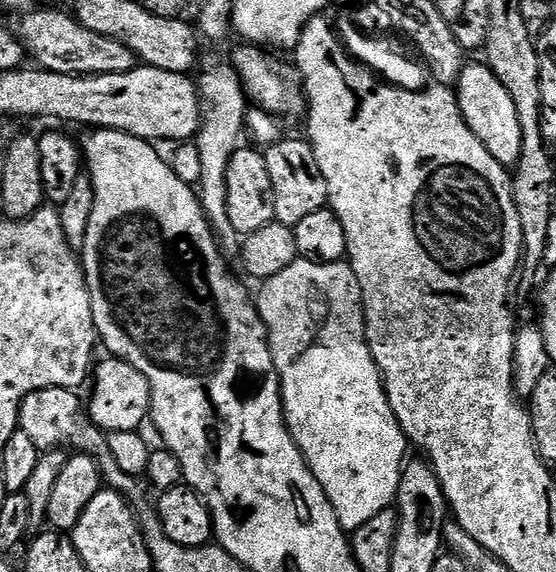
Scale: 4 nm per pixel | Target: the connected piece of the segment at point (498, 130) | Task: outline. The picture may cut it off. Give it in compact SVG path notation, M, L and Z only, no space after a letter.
M486 63L465 64L455 83L454 92L470 131L482 139L486 151L490 151L500 165L514 167L522 155L522 127L518 121L518 107L514 107L514 99L510 99L510 91L502 87L498 75L494 75Z

